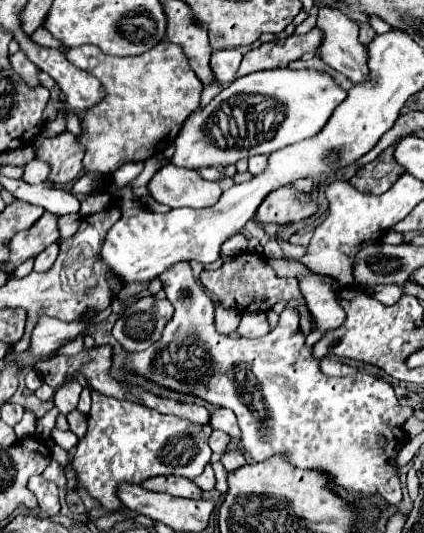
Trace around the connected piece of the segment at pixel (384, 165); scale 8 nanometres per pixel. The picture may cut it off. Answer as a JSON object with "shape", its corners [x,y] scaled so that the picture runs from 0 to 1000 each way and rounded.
{"shape":[[[917,276],[884,302],[851,313],[823,336],[823,343],[851,362],[894,366],[894,362],[908,362],[932,343],[932,336],[941,336],[950,325],[955,317],[932,302],[927,276]]]}

